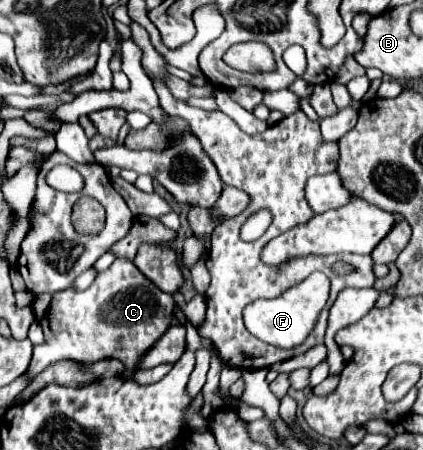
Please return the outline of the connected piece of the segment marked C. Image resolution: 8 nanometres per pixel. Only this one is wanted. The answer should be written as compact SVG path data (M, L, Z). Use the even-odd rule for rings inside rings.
M116 259L106 271L96 275L86 291L74 293L66 289L54 295L38 295L38 299L32 301L32 309L46 333L44 343L34 345L26 377L32 383L46 367L70 359L80 363L114 357L120 359L128 371L134 371L134 363L138 363L142 351L150 349L170 325L174 307L174 297L154 287L154 283L150 283L132 261L126 263L126 259Z

